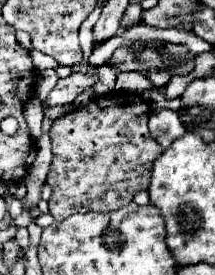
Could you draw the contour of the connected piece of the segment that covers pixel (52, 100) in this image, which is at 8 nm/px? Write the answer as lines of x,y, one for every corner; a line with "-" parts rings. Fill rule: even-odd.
70,74
64,80
58,80
58,84
54,86
54,90
48,94
46,106
62,106
68,102
74,102
74,98
88,86
94,84
94,76
92,74

